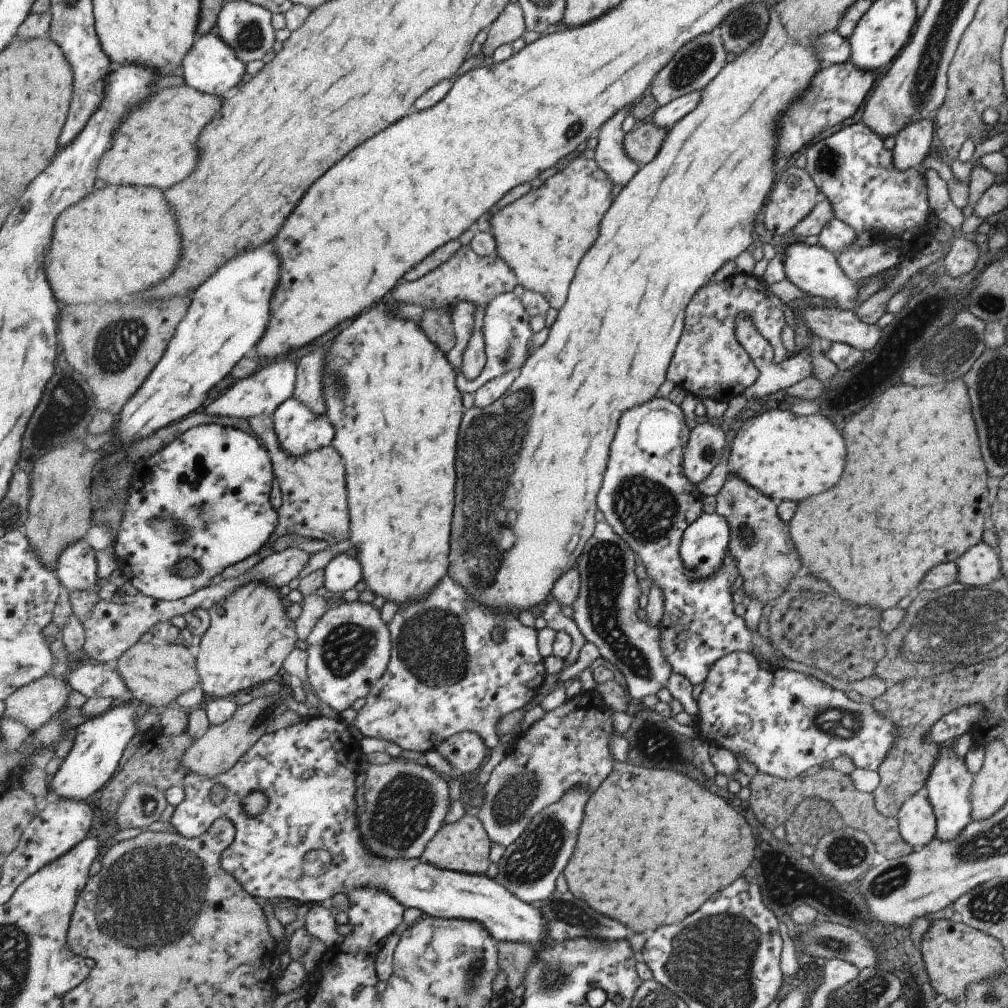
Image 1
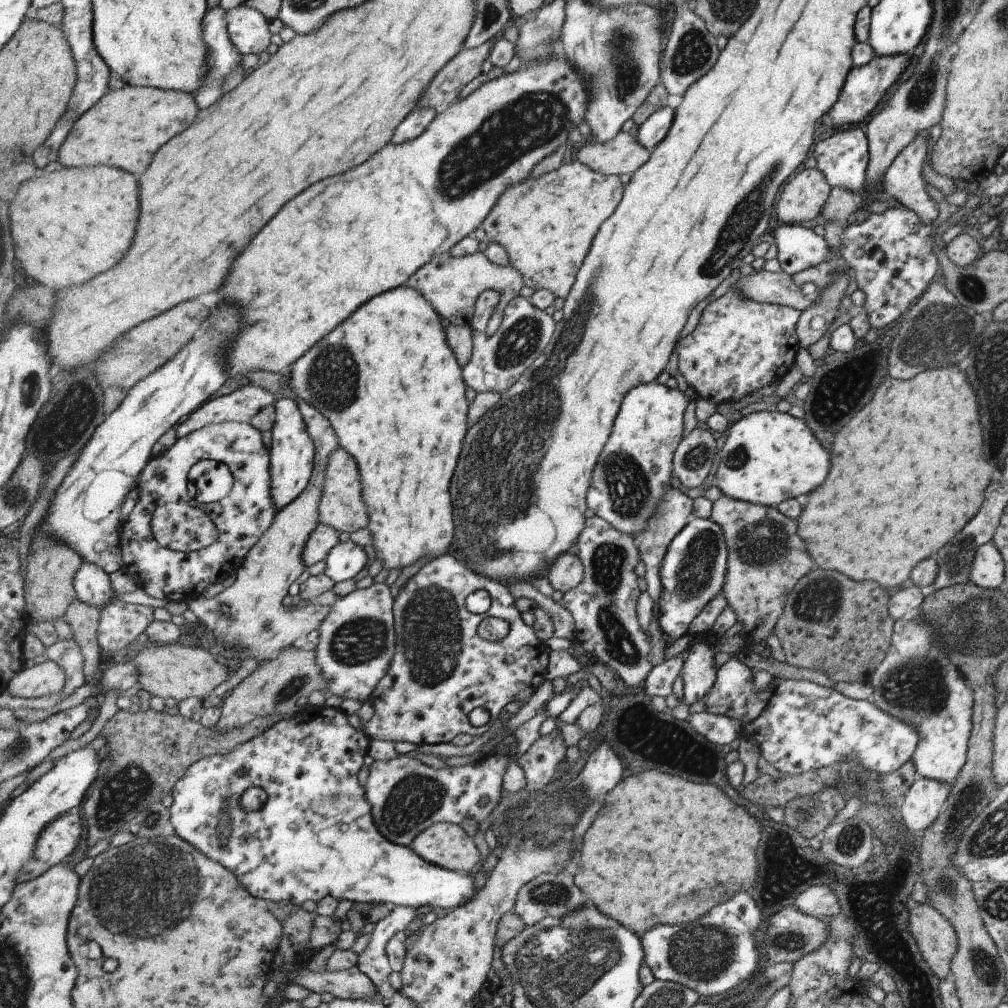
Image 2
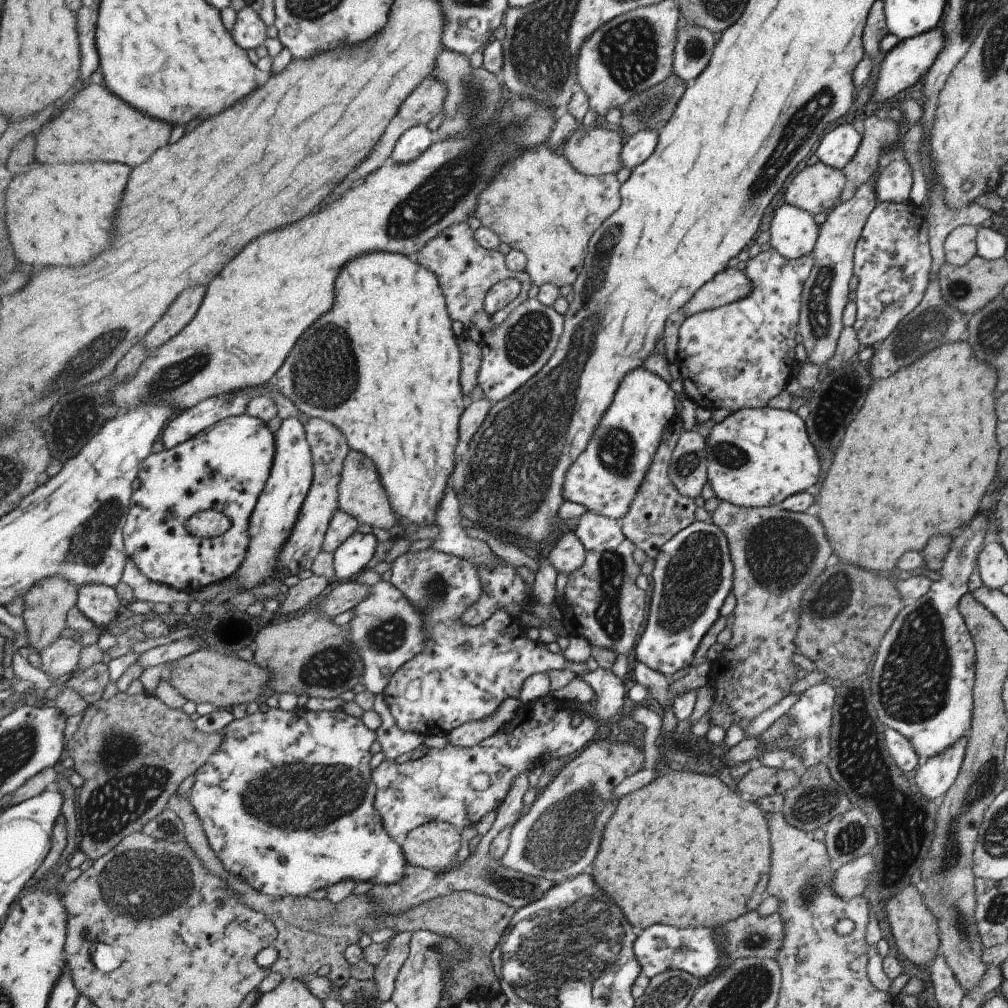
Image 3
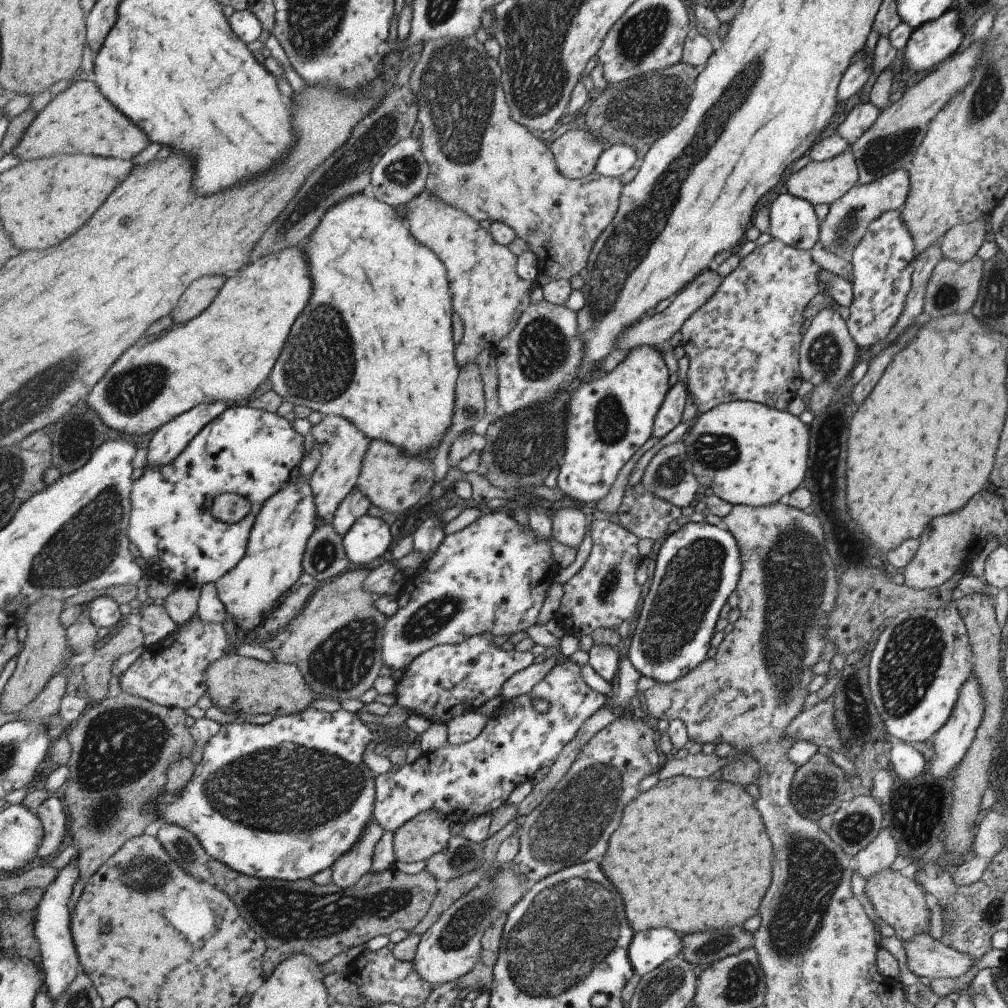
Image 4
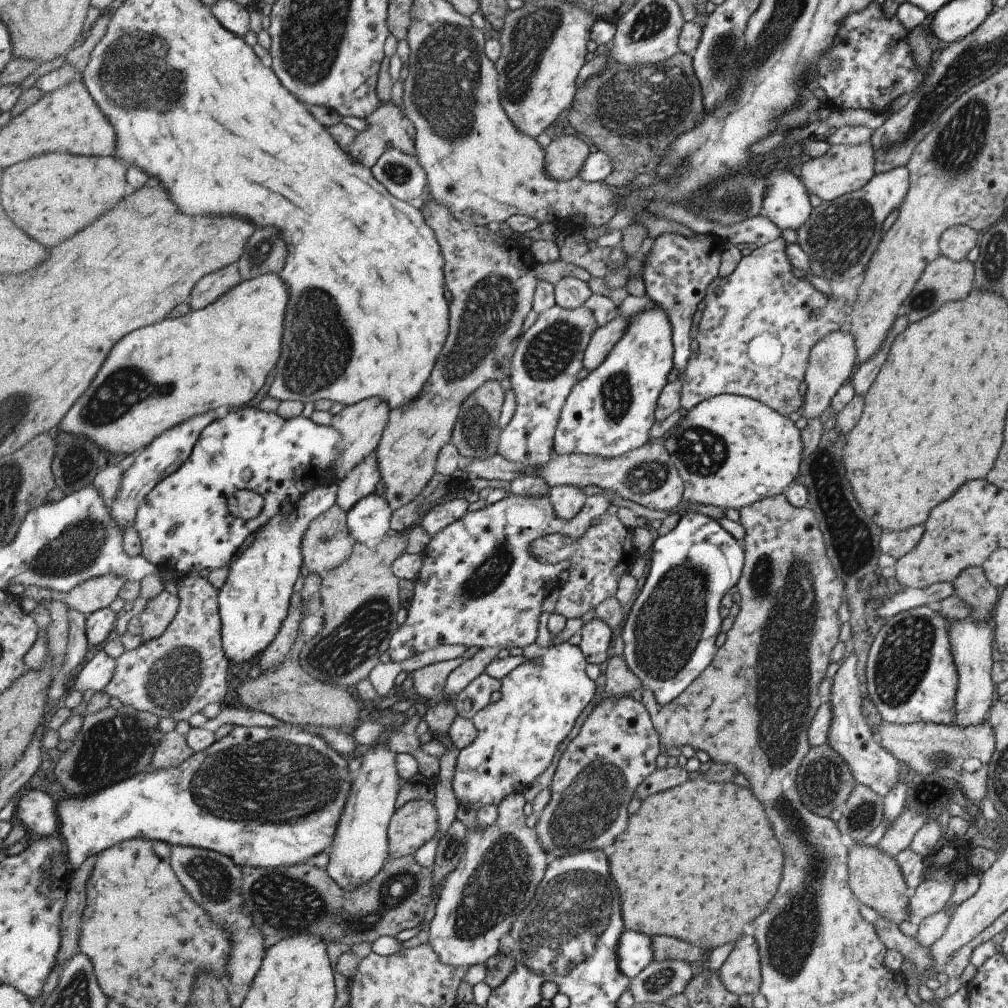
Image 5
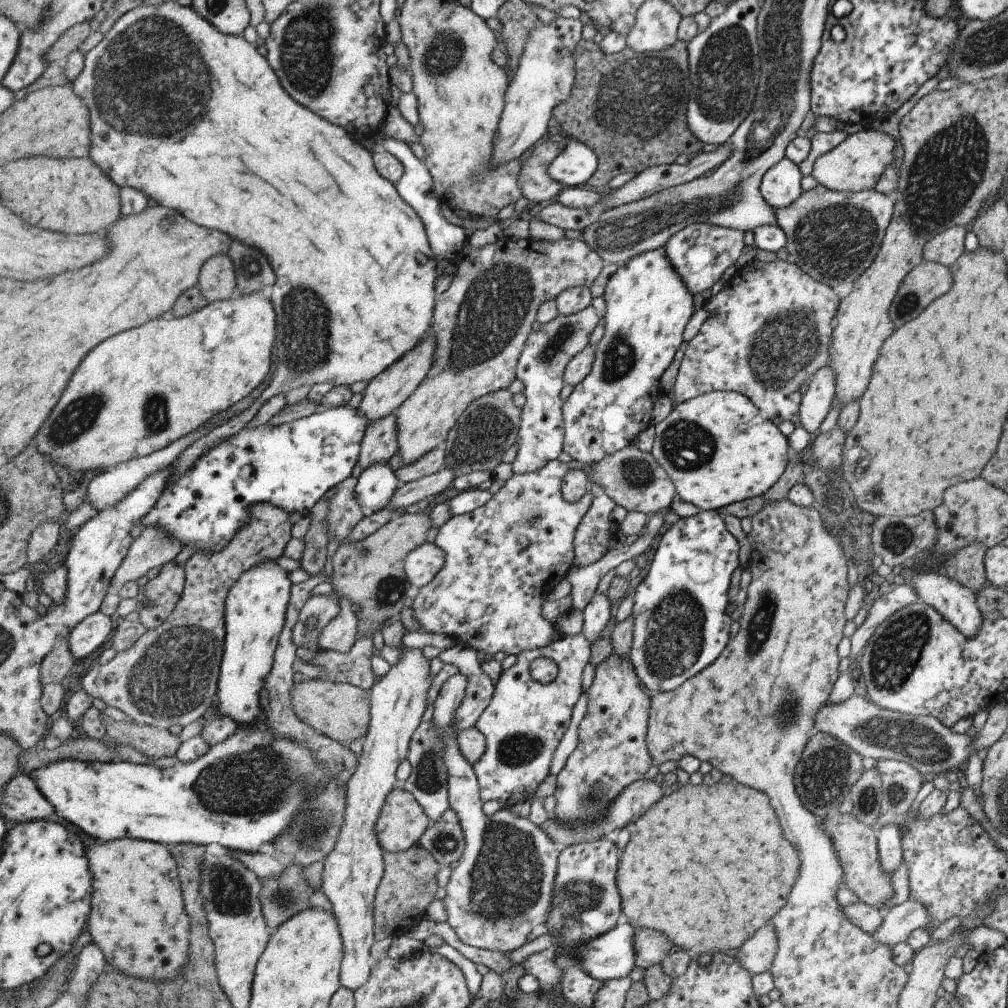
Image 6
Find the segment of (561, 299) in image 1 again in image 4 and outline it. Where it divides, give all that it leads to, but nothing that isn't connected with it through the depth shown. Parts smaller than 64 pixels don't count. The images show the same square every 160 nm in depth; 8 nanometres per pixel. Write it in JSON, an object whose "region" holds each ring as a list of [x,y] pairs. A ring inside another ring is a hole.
{"region":[[[471,35],[460,39],[459,37],[441,37],[433,39],[423,44],[422,51],[415,63],[412,73],[410,74],[409,88],[415,93],[418,100],[418,120],[422,124],[422,132],[419,135],[422,142],[423,152],[427,157],[430,166],[430,175],[426,184],[427,190],[433,192],[437,197],[443,197],[449,205],[468,212],[475,220],[483,222],[483,219],[489,220],[491,223],[504,222],[511,225],[513,230],[518,232],[518,237],[527,242],[531,252],[538,256],[541,271],[547,273],[553,279],[567,279],[577,276],[581,270],[585,270],[590,264],[590,254],[594,249],[594,244],[598,238],[602,236],[607,227],[615,220],[617,210],[619,210],[619,200],[621,200],[621,190],[623,190],[623,182],[619,177],[608,177],[597,172],[591,173],[582,179],[568,179],[559,170],[554,152],[547,147],[543,140],[535,138],[528,128],[518,124],[516,120],[511,118],[511,110],[507,106],[506,94],[502,87],[502,68],[500,62],[494,59],[486,49],[484,44],[477,40],[477,36]]]}

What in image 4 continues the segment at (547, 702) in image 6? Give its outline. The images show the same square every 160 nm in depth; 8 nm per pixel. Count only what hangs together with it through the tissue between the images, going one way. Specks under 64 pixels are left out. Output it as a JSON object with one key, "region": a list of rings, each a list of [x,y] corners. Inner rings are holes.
{"region":[[[568,657],[535,685],[531,695],[548,702],[546,713],[537,712],[529,696],[508,699],[491,714],[485,730],[475,740],[423,753],[413,763],[378,775],[374,816],[381,826],[395,832],[431,809],[458,822],[495,812],[499,806],[509,803],[518,786],[531,781],[541,766],[553,766],[562,750],[578,736],[579,729],[610,698],[589,686],[582,667]]]}

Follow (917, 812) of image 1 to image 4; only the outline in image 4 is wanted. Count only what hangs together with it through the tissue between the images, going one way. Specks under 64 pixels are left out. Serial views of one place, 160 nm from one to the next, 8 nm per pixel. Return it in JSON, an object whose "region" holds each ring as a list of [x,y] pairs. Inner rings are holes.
{"region":[[[974,674],[962,682],[955,702],[949,718],[931,738],[933,754],[927,763],[927,768],[928,773],[934,777],[944,777],[951,768],[957,766],[957,762],[964,757],[975,736],[975,731],[980,725],[982,714],[984,713],[984,698]]]}

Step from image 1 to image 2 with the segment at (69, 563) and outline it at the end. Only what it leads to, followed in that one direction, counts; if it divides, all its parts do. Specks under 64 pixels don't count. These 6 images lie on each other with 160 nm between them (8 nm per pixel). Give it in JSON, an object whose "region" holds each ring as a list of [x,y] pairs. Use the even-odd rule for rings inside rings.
{"region":[[[83,562],[75,576],[74,586],[80,600],[100,610],[116,598],[110,575],[95,562]]]}

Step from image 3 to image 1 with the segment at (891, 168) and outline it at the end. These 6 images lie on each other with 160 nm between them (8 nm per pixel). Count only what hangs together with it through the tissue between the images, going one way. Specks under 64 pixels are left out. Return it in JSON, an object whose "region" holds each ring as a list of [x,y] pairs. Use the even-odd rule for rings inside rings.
{"region":[[[919,118],[913,122],[907,122],[907,126],[903,126],[889,140],[893,154],[893,166],[897,170],[919,166],[934,141],[934,122],[931,118]]]}

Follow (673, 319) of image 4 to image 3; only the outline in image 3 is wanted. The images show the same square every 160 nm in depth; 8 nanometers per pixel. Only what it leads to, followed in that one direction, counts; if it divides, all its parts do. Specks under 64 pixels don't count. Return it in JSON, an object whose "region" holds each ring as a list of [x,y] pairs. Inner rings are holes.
{"region":[[[726,268],[713,279],[695,289],[694,296],[683,306],[682,312],[690,317],[709,309],[739,302],[749,292],[749,280],[741,271]]]}

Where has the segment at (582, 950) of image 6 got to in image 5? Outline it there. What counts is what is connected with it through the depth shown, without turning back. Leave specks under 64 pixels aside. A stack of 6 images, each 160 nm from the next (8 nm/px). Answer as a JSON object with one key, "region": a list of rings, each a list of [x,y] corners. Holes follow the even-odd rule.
{"region":[[[626,930],[618,944],[620,969],[630,979],[654,961],[654,940],[645,933]]]}

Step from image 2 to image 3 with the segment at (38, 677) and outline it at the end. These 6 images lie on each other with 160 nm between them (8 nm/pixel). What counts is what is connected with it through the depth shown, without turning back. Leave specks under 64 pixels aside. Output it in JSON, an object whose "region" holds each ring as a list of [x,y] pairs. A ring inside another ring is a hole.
{"region":[[[78,636],[73,638],[60,638],[55,644],[51,644],[41,652],[41,670],[55,682],[65,680],[75,668],[83,663],[79,660],[79,654],[83,650]]]}

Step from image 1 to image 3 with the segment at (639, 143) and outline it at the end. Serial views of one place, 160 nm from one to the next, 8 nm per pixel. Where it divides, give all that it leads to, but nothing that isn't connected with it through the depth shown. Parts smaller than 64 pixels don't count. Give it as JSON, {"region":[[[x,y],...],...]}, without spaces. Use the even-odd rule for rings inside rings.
{"region":[[[579,126],[569,133],[559,152],[584,175],[606,175],[622,168],[620,152],[625,140],[619,130]]]}

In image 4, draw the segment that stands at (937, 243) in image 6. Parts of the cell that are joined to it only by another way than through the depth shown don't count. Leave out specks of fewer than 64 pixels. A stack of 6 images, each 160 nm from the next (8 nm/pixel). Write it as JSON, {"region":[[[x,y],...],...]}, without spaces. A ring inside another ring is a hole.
{"region":[[[980,219],[972,223],[953,225],[938,241],[942,258],[960,263],[973,258],[978,246],[987,240],[984,223],[985,219]]]}

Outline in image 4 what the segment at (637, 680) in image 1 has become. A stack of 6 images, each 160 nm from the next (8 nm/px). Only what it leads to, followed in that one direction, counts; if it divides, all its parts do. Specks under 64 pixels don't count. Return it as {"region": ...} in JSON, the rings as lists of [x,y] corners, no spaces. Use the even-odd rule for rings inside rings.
{"region":[[[594,520],[591,524],[592,549],[583,566],[566,583],[555,619],[566,628],[567,634],[582,636],[597,628],[617,628],[633,618],[641,600],[637,570],[643,560],[639,537],[619,524]]]}

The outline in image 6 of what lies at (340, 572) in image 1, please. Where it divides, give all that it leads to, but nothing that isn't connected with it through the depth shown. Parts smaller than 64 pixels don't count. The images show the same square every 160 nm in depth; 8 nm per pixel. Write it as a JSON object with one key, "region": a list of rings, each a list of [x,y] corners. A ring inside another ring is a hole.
{"region":[[[388,461],[368,466],[360,473],[356,488],[365,514],[372,514],[389,505],[391,497],[402,484],[397,471],[393,471]]]}

